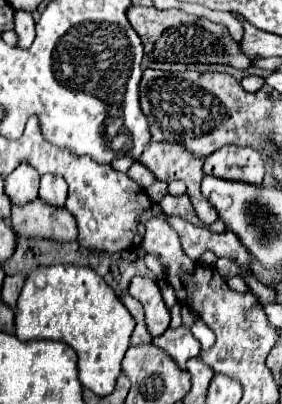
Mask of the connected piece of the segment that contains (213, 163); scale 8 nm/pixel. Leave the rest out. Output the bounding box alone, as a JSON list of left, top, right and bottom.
[204,146,266,184]

